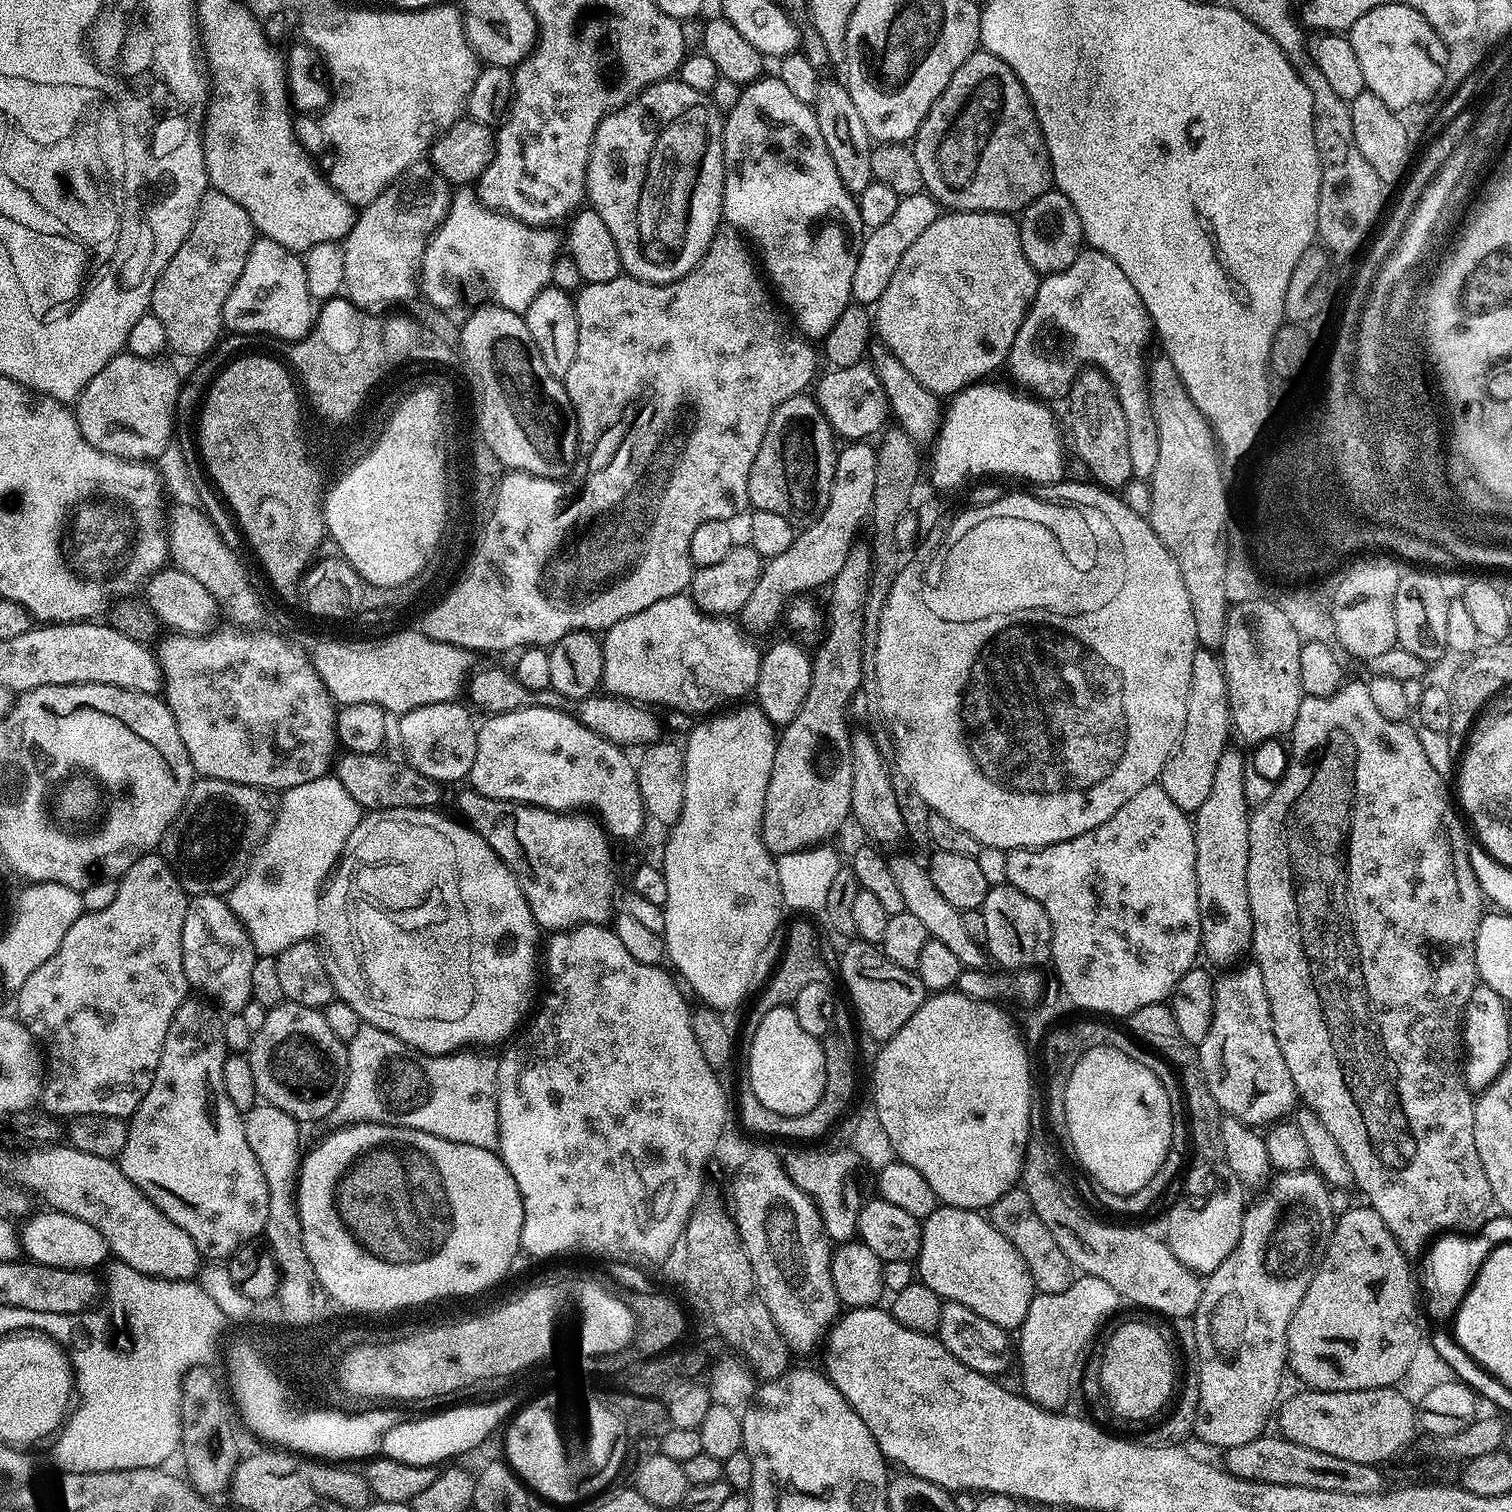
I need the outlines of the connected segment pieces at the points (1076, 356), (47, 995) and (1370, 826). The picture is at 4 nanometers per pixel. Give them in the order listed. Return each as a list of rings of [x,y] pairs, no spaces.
[[[1084,250],[1066,270],[1053,272],[1041,279],[1032,307],[1014,338],[1010,357],[1013,376],[1034,391],[1031,393],[1048,402],[1059,396],[1060,399],[1067,397],[1076,376],[1089,366],[1102,371],[1112,383],[1125,414],[1132,475],[1140,482],[1151,481],[1154,466],[1158,466],[1158,426],[1154,426],[1154,414],[1150,414],[1148,405],[1148,375],[1146,356],[1143,356],[1144,338],[1148,332],[1150,334],[1150,321],[1146,306],[1142,298],[1138,298],[1138,290],[1134,290],[1130,278],[1122,274],[1118,262],[1106,258],[1106,254],[1101,252]]]
[[[150,851],[140,856],[138,862],[134,862],[134,866],[130,866],[130,870],[126,870],[123,876],[119,877],[119,881],[118,894],[114,897],[114,902],[110,902],[106,910],[85,912],[80,916],[78,922],[74,922],[70,930],[66,930],[66,938],[62,938],[62,946],[58,946],[58,950],[50,959],[42,962],[42,966],[38,966],[38,970],[34,970],[34,974],[30,974],[30,978],[26,978],[26,982],[14,994],[17,1012],[15,1015],[21,1024],[28,1027],[30,1034],[36,1037],[46,1053],[42,1105],[44,1104],[45,1110],[48,1111],[45,1113],[56,1118],[61,1118],[60,1116],[68,1116],[67,1118],[78,1116],[131,1117],[138,1102],[146,1098],[146,1090],[150,1090],[150,1082],[154,1082],[154,1070],[158,1066],[158,1058],[162,1058],[162,1042],[166,1042],[166,1030],[170,1030],[170,1022],[178,1006],[182,1006],[182,1002],[190,992],[182,958],[182,926],[186,922],[186,910],[190,897],[180,885],[180,878],[176,874],[175,867],[163,855]]]
[[[1363,679],[1361,681],[1350,680],[1341,683],[1340,689],[1329,696],[1304,696],[1301,699],[1298,706],[1298,718],[1294,722],[1290,733],[1292,748],[1290,747],[1288,768],[1284,772],[1283,778],[1280,779],[1279,784],[1273,787],[1272,792],[1266,798],[1266,802],[1258,805],[1255,811],[1249,815],[1250,854],[1248,855],[1248,865],[1246,866],[1246,886],[1248,887],[1250,914],[1252,915],[1252,947],[1250,952],[1251,955],[1256,955],[1253,956],[1254,963],[1262,970],[1262,986],[1266,986],[1266,998],[1270,1006],[1274,1034],[1278,1038],[1278,1050],[1282,1050],[1282,1058],[1286,1058],[1286,1070],[1290,1070],[1290,1078],[1296,1087],[1297,1097],[1307,1107],[1314,1109],[1318,1114],[1318,1118],[1322,1118],[1322,1126],[1326,1126],[1326,1130],[1330,1130],[1334,1142],[1338,1142],[1338,1147],[1346,1157],[1346,1162],[1350,1162],[1350,1170],[1356,1179],[1355,1187],[1360,1188],[1361,1194],[1368,1199],[1365,1201],[1386,1222],[1389,1230],[1400,1244],[1404,1255],[1409,1258],[1415,1258],[1416,1255],[1419,1257],[1425,1251],[1429,1241],[1447,1233],[1449,1230],[1455,1230],[1460,1234],[1468,1234],[1479,1229],[1476,1227],[1483,1222],[1484,1215],[1488,1212],[1488,1207],[1491,1209],[1494,1204],[1492,1191],[1490,1190],[1490,1178],[1486,1178],[1486,1170],[1482,1170],[1482,1158],[1478,1158],[1478,1146],[1474,1146],[1474,1110],[1476,1109],[1474,1092],[1464,1080],[1464,1065],[1462,1063],[1464,1014],[1467,1012],[1470,998],[1478,986],[1476,935],[1480,929],[1480,921],[1486,915],[1486,909],[1484,909],[1486,899],[1479,888],[1478,880],[1475,878],[1473,870],[1471,870],[1470,854],[1468,853],[1470,836],[1466,831],[1465,821],[1464,824],[1460,821],[1461,813],[1458,811],[1453,797],[1452,800],[1448,797],[1449,781],[1442,774],[1438,774],[1438,770],[1434,770],[1434,765],[1427,760],[1426,754],[1422,751],[1422,742],[1418,742],[1416,728],[1411,723],[1402,720],[1382,718],[1382,714],[1378,714],[1378,710],[1374,710],[1374,702],[1370,698],[1367,683]]]

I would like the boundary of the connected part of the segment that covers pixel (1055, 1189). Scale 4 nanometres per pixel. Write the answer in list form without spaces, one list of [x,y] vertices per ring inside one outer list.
[[[1036,1114],[1029,1120],[1020,1186],[1058,1246],[1065,1251],[1073,1269],[1083,1275],[1101,1278],[1123,1301],[1159,1312],[1167,1319],[1192,1316],[1195,1313],[1204,1293],[1201,1277],[1182,1266],[1167,1241],[1161,1237],[1158,1239],[1140,1228],[1104,1224],[1082,1211],[1052,1174],[1046,1134]]]

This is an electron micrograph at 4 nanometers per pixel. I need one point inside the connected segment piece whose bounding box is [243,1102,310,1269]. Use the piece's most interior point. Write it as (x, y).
(274, 1136)

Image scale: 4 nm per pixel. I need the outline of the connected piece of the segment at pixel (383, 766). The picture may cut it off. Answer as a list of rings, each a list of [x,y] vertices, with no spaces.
[[[346,752],[343,753],[343,757],[340,759],[340,757],[335,761],[334,764],[334,775],[336,779],[338,779],[340,782],[342,782],[342,786],[346,788],[346,792],[350,794],[352,798],[358,804],[360,805],[361,809],[364,809],[365,811],[380,811],[382,809],[402,809],[402,808],[431,808],[437,807],[439,804],[437,804],[440,800],[440,788],[441,785],[432,779],[426,778],[424,775],[422,775],[419,771],[417,771],[416,768],[413,768],[412,765],[401,761],[396,762],[394,760],[390,760],[388,758],[384,758],[382,754],[375,754],[375,755],[369,755],[369,754],[362,754],[362,753],[356,753],[356,752]]]

